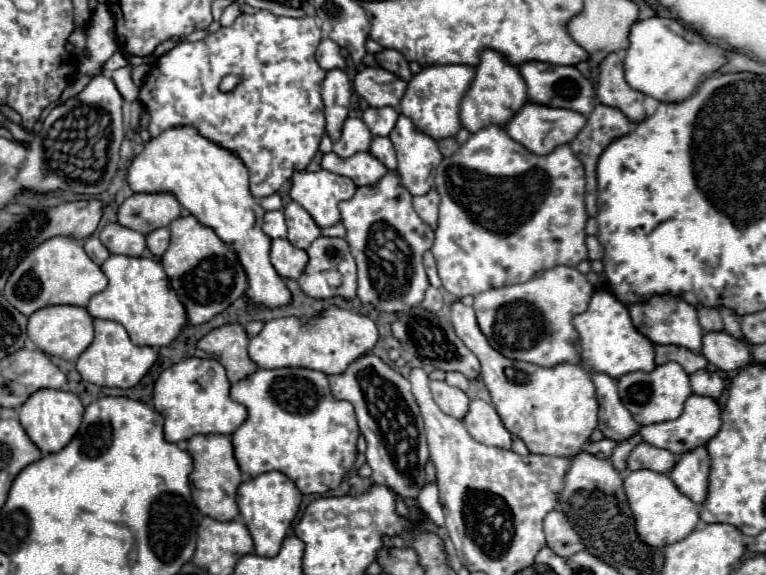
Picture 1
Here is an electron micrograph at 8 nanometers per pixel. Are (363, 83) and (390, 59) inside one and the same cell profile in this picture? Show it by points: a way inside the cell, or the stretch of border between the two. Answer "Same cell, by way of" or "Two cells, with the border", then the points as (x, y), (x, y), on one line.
Two cells, with the border (378, 65), (407, 81)

